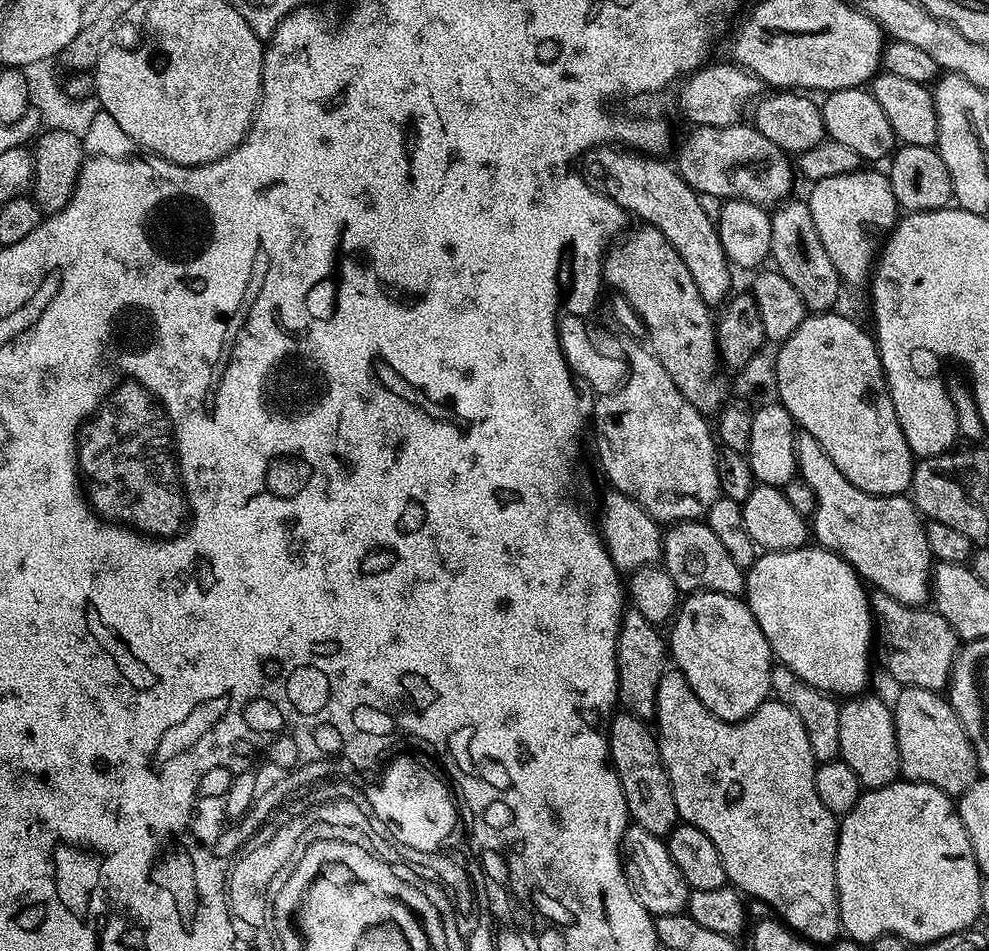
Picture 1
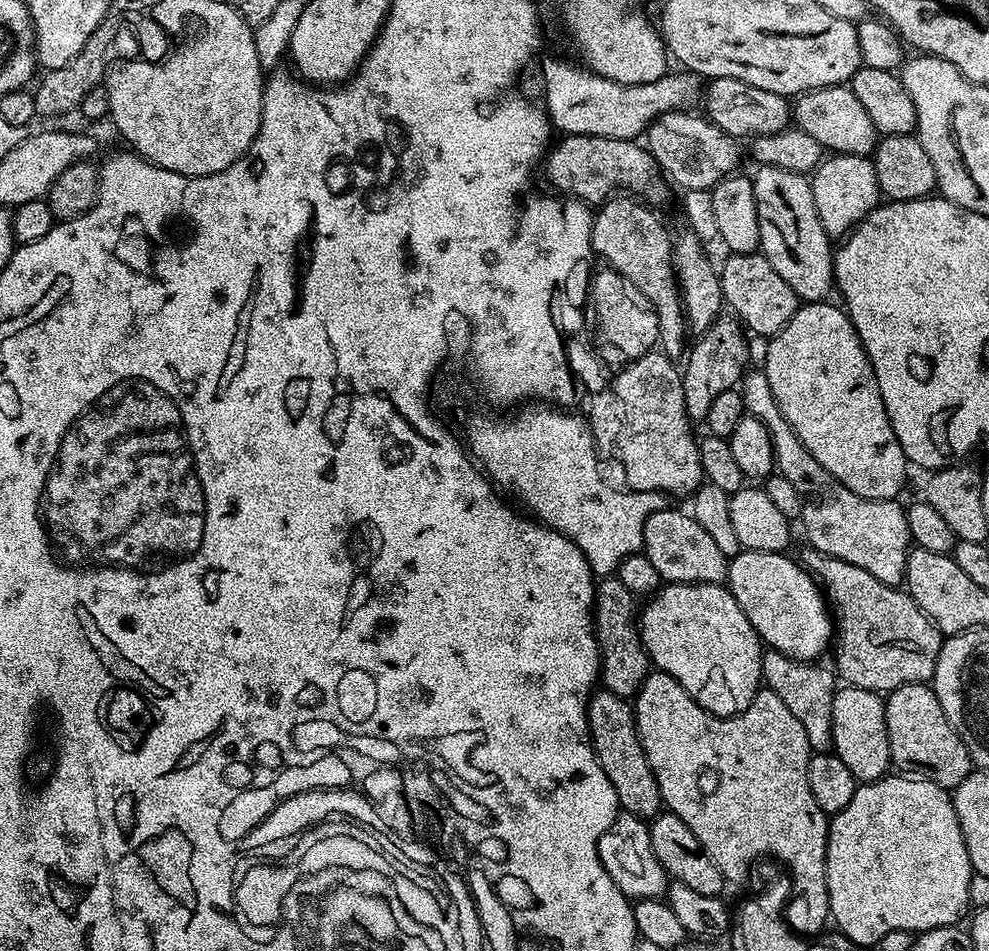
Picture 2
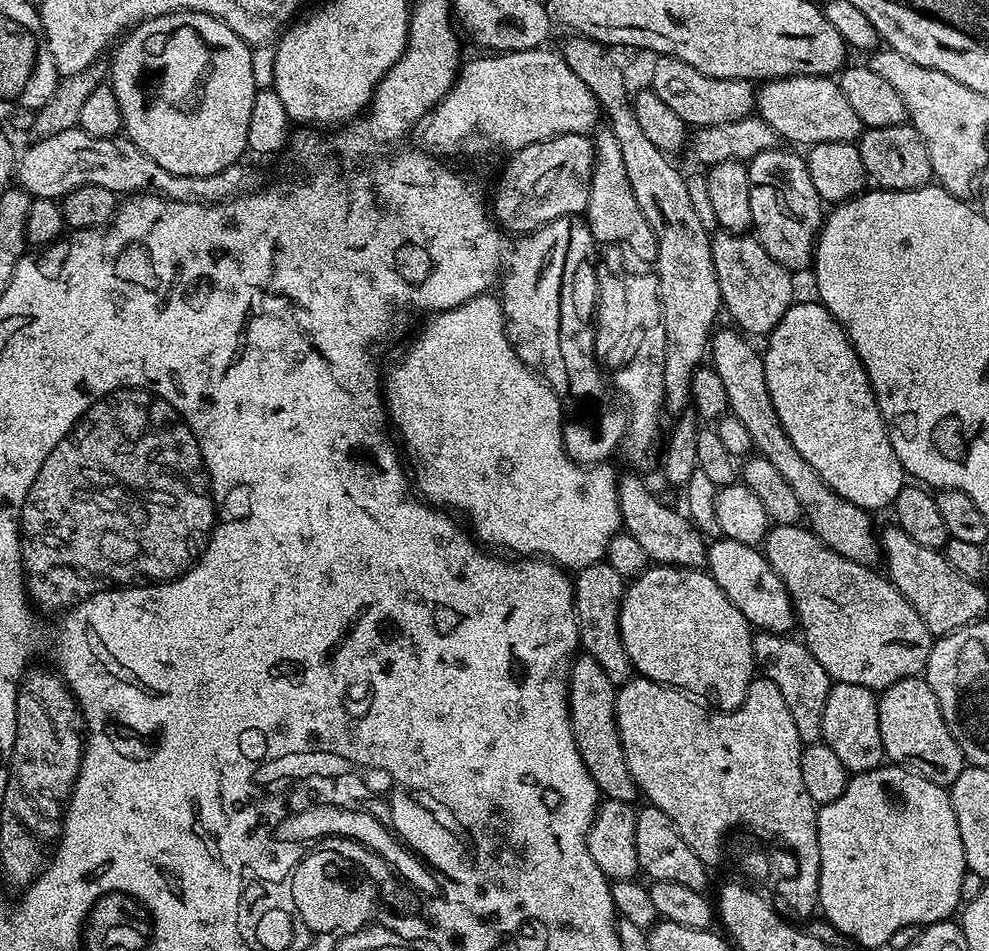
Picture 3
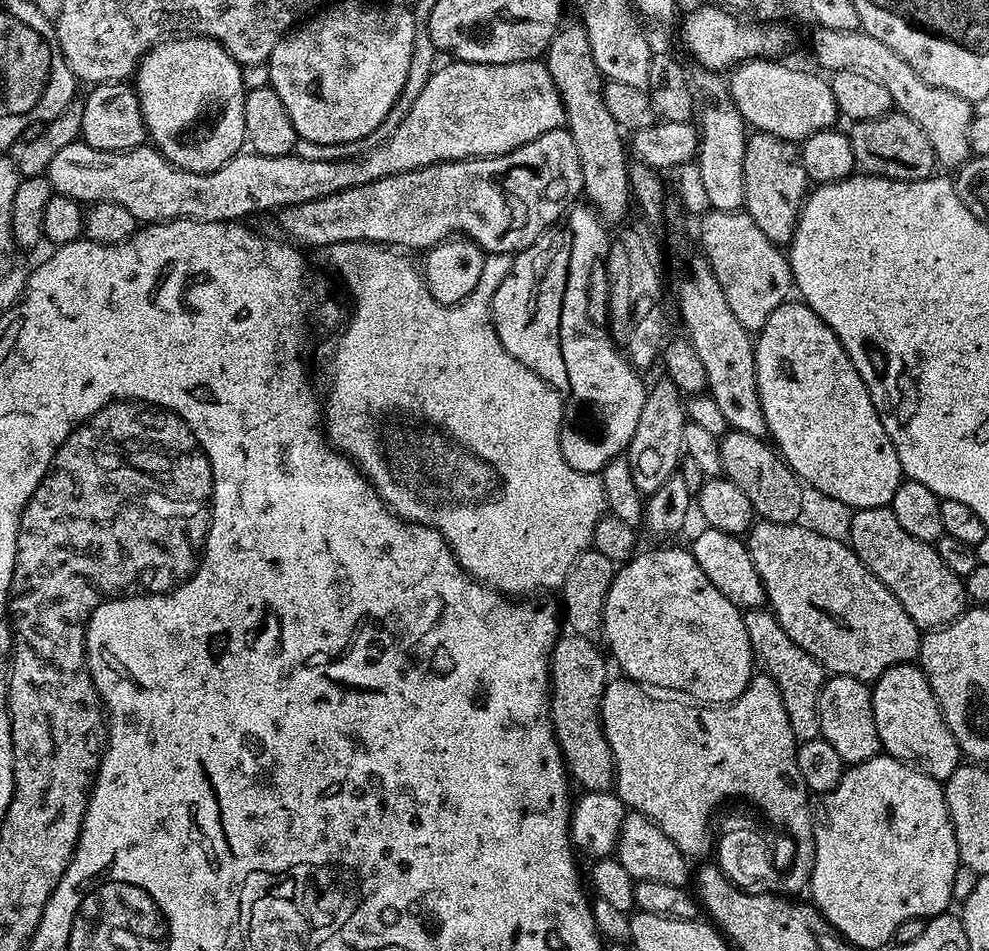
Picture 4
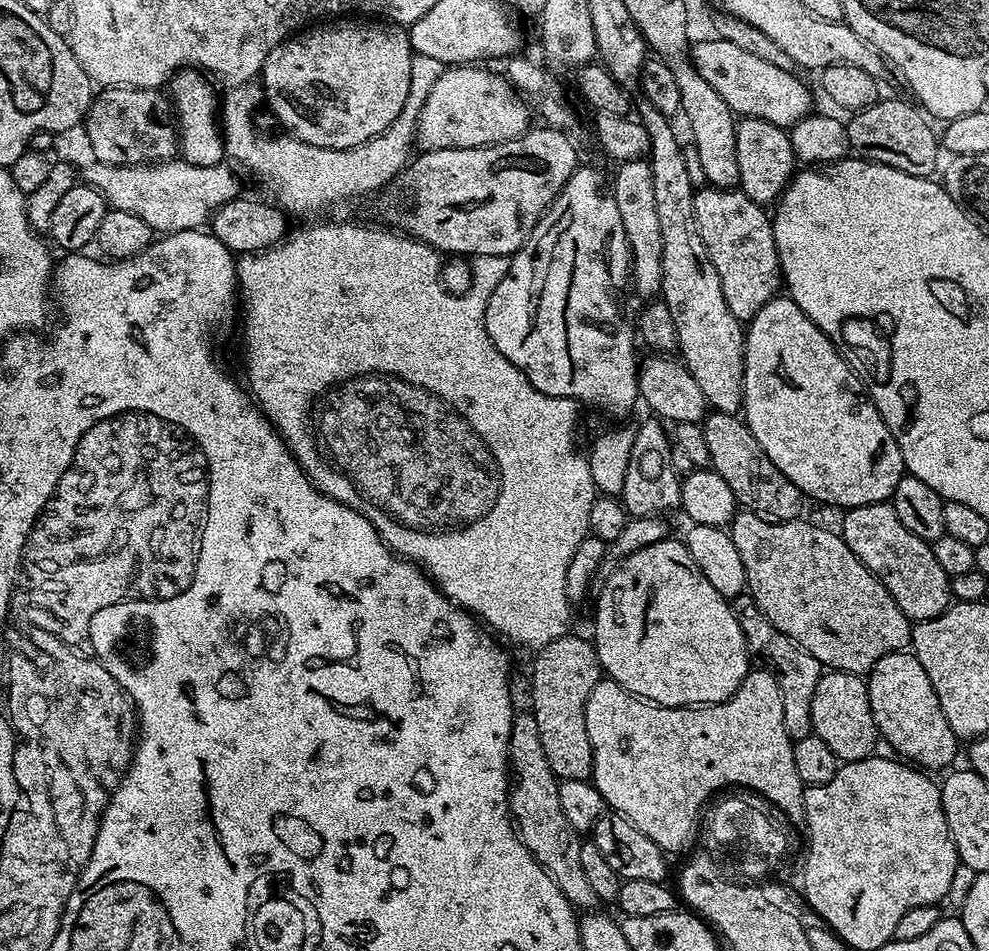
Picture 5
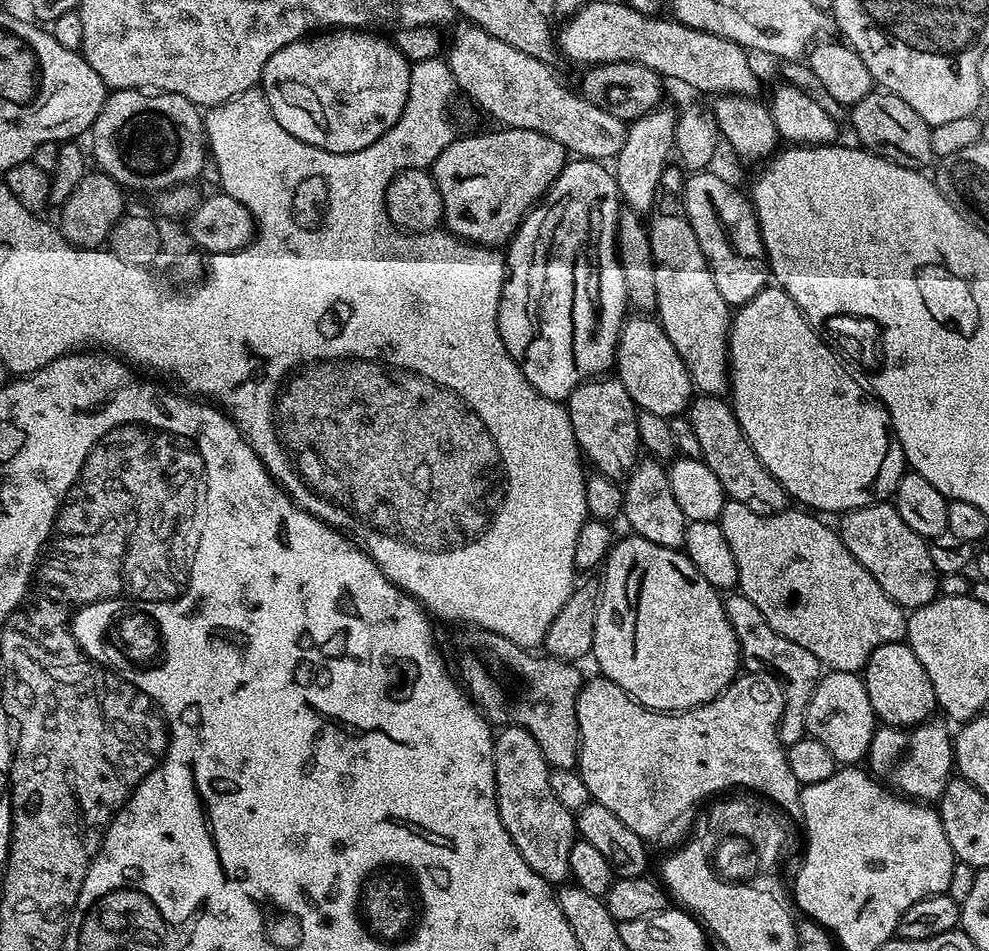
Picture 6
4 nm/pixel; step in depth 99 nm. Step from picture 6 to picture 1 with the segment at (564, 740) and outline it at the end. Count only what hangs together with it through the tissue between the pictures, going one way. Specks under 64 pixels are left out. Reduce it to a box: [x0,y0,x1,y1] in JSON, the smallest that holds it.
[606,710,678,837]

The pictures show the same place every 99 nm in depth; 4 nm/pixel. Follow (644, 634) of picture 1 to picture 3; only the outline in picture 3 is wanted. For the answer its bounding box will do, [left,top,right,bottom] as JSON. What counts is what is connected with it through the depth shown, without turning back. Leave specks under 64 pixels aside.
[572,562,634,686]

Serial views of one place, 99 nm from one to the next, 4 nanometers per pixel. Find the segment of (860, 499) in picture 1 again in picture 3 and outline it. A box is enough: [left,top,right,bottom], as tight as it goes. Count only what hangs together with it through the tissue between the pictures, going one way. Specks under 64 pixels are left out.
[710,327,882,566]

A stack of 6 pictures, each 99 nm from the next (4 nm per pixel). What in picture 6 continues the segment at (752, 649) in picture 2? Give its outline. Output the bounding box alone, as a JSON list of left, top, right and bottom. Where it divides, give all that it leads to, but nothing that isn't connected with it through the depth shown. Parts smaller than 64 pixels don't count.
[590,534,742,712]

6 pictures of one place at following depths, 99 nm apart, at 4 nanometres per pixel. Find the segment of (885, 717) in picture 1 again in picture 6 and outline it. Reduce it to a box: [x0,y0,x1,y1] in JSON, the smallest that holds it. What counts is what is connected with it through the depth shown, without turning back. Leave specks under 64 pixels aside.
[806,671,877,765]

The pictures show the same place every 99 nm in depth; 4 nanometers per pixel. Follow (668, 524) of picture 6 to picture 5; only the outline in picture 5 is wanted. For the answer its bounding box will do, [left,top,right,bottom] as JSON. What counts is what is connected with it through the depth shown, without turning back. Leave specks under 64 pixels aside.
[619,418,682,517]

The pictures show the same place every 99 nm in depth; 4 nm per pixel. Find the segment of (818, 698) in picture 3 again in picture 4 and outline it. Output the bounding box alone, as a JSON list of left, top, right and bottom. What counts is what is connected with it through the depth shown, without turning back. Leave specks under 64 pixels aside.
[744,608,826,741]

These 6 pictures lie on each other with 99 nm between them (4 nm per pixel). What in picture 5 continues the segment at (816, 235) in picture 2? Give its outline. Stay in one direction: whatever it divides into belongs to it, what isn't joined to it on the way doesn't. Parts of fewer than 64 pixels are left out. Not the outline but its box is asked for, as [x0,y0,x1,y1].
[736,118,798,206]

